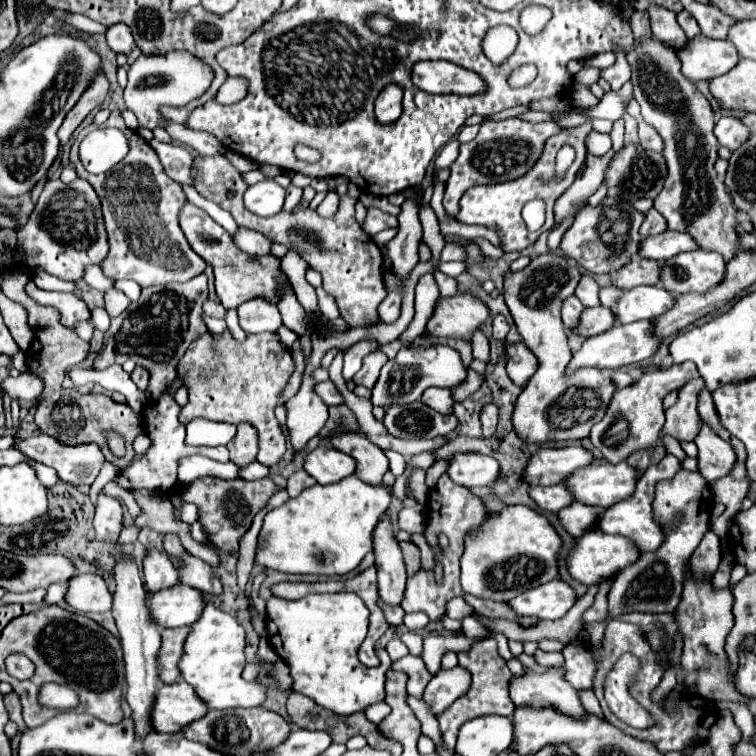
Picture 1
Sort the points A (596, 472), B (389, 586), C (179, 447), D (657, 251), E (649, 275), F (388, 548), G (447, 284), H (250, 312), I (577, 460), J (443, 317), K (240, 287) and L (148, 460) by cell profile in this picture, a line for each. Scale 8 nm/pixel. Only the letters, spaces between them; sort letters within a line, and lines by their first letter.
A
B F
C L
D
E
G
H
I
J
K

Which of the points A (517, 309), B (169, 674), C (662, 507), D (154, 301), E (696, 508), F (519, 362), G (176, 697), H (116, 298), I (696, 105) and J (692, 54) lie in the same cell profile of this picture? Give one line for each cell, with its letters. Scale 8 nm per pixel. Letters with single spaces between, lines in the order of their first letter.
A
B
C E
D
F
G
H
I
J

